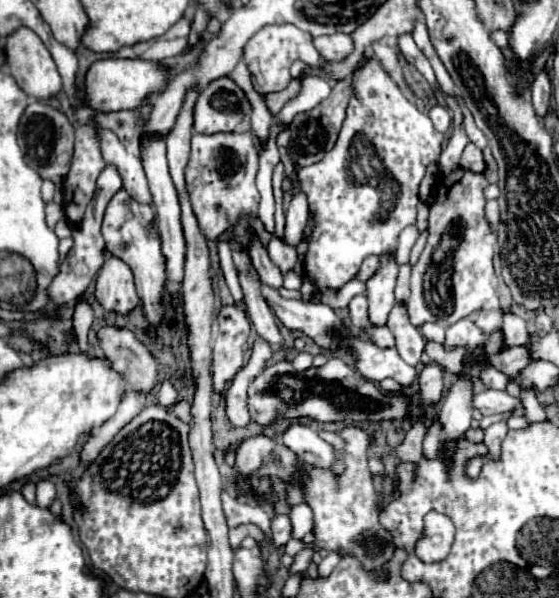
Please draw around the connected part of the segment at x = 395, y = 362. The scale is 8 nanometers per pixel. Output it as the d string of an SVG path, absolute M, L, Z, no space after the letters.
M348 327L338 331L338 349L352 355L354 369L368 381L380 383L386 377L392 377L400 385L410 385L416 379L416 369L406 365L396 349L380 349L362 337L356 337Z

